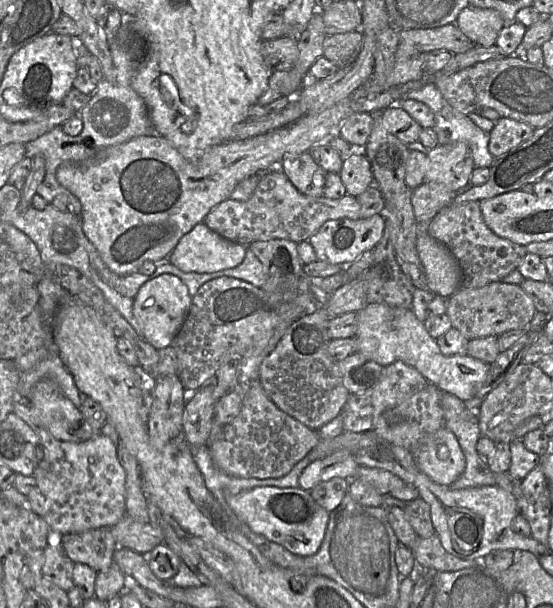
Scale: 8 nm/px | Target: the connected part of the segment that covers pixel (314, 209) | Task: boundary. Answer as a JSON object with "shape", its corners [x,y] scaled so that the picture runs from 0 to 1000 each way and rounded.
{"shape":[[[488,280],[472,288],[472,296],[447,331],[418,326],[401,331],[373,354],[369,367],[409,395],[441,405],[490,393],[515,393],[539,401],[557,395],[593,362],[653,360],[651,345],[651,336],[638,322],[626,319],[615,327],[559,324],[544,319],[508,280]]]}

